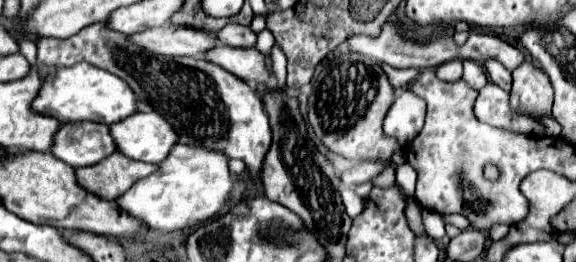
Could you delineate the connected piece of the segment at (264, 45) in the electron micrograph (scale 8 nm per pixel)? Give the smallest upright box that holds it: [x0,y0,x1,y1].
[255,28,275,70]

